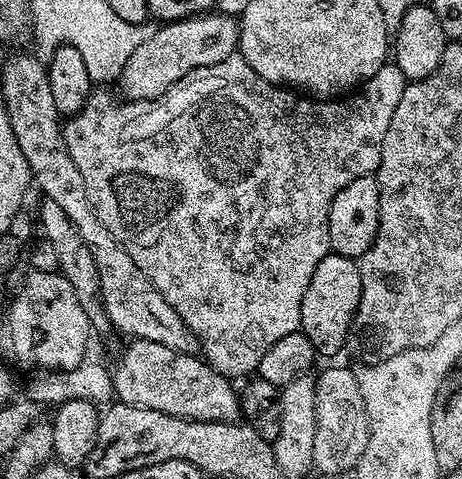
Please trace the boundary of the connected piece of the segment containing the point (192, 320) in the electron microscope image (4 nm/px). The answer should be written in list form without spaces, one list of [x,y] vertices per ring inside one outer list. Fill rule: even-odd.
[[[234,55],[223,59],[223,63],[215,63],[211,67],[188,73],[175,83],[175,87],[150,101],[127,101],[116,96],[113,98],[109,93],[95,91],[87,99],[83,111],[64,122],[65,142],[67,151],[71,151],[71,159],[75,159],[75,167],[79,167],[79,175],[83,175],[83,183],[87,187],[87,195],[97,212],[97,218],[129,252],[131,259],[135,259],[139,271],[147,275],[147,279],[159,290],[163,299],[171,303],[171,307],[175,307],[189,332],[196,335],[204,360],[224,377],[245,379],[256,374],[259,359],[263,359],[263,354],[274,343],[279,343],[283,335],[291,335],[300,330],[303,291],[307,291],[307,283],[311,283],[315,267],[331,251],[331,203],[335,195],[339,195],[339,191],[347,187],[347,183],[355,183],[355,179],[376,174],[381,162],[383,139],[387,136],[387,127],[391,127],[391,115],[395,115],[395,107],[399,107],[399,99],[403,99],[406,84],[403,71],[399,71],[395,63],[387,63],[382,69],[375,71],[375,75],[371,75],[371,79],[364,82],[352,95],[345,95],[340,99],[314,99],[292,88],[281,89],[285,87],[263,79],[263,75],[256,73],[241,56]]]

